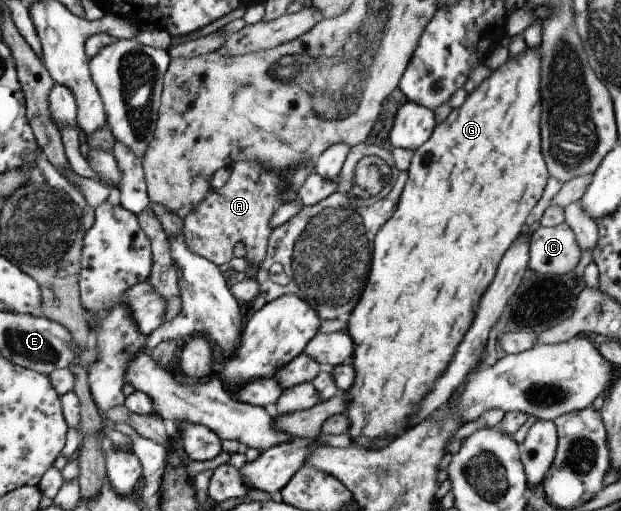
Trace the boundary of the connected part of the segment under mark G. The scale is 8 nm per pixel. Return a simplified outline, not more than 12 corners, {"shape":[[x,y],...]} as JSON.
{"shape":[[539,46],[413,151],[347,318],[346,433],[406,430],[549,174]]}

